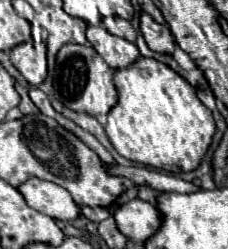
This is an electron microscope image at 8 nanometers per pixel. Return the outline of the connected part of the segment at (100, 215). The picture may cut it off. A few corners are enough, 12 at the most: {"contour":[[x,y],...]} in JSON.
{"contour":[[82,206],[80,214],[90,222],[102,222],[110,216],[108,208]]}

